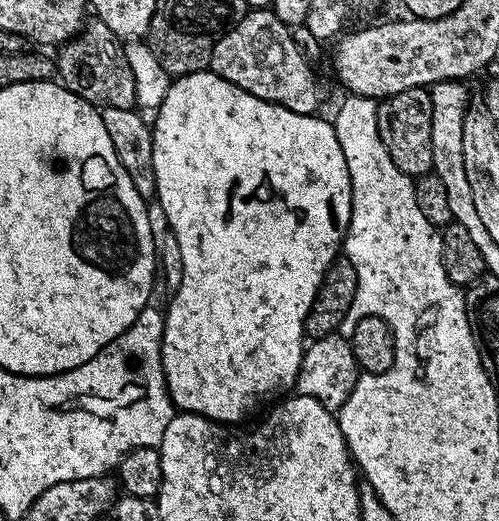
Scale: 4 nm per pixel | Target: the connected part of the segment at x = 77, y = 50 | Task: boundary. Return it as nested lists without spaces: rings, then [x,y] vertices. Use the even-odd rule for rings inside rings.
[[[89,20],[76,36],[59,46],[57,53],[60,54],[55,54],[59,84],[101,110],[106,107],[136,109],[134,73],[124,48],[121,38],[116,37],[104,21]]]

